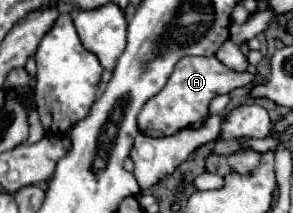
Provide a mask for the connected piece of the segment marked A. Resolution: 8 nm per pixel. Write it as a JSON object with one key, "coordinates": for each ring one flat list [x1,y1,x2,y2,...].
{"coordinates":[[183,57,177,63,177,67,175,67,173,75,169,77,167,85,163,87,163,91,159,91,159,95,149,99,147,105,143,107,143,111,139,113,139,119,137,119,139,129,147,137,175,135,177,131,203,119,207,115,209,101,215,95,225,95,237,87,253,85,253,81,255,81,253,73,231,71,217,57]]}

